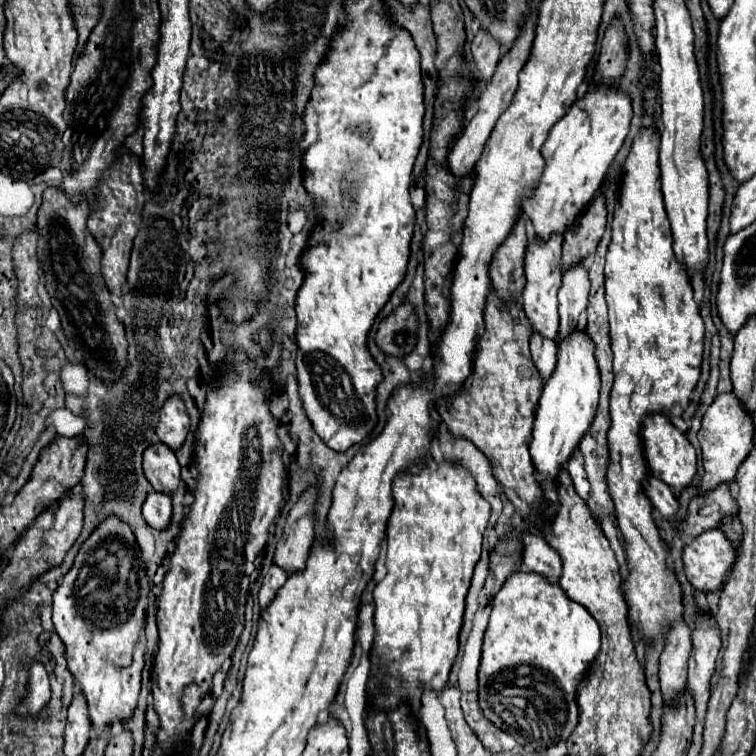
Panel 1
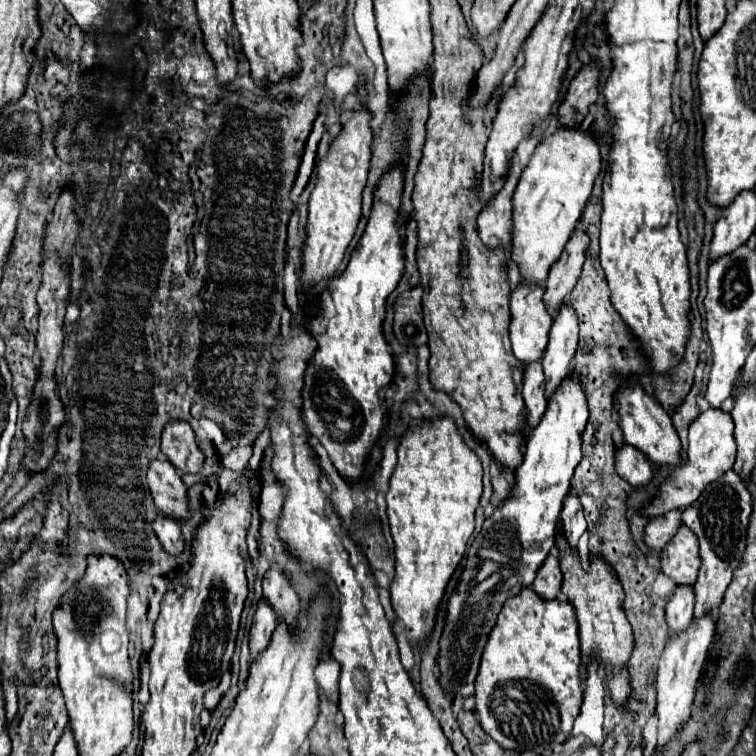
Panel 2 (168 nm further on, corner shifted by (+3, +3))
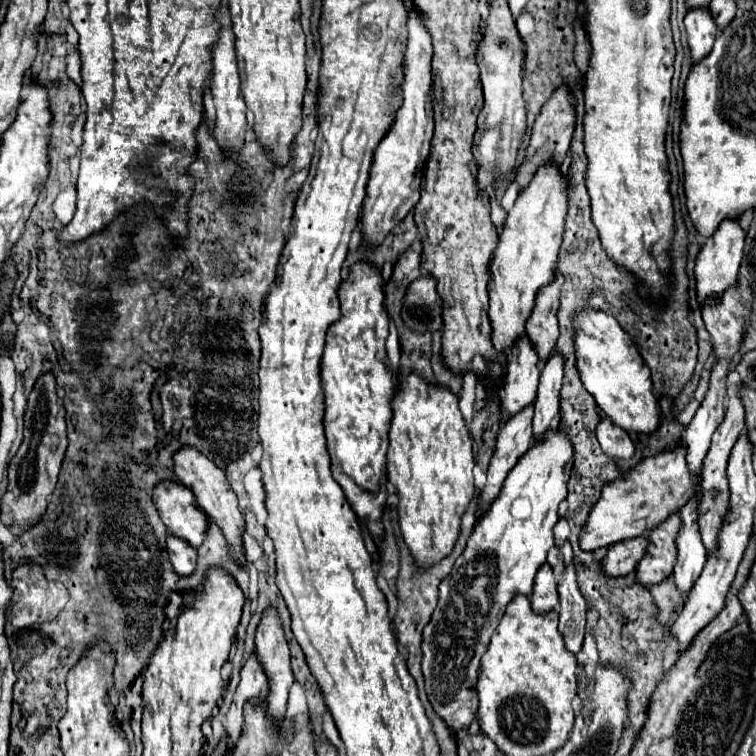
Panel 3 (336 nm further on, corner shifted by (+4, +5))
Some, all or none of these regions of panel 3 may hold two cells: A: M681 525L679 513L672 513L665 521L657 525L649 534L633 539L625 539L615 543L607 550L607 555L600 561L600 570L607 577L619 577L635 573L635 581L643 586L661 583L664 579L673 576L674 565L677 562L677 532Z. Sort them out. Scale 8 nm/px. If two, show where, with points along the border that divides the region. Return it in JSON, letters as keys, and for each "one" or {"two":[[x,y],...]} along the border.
{"A":{"two":[[646,536],[646,548],[641,559],[634,566],[634,572]]}}

